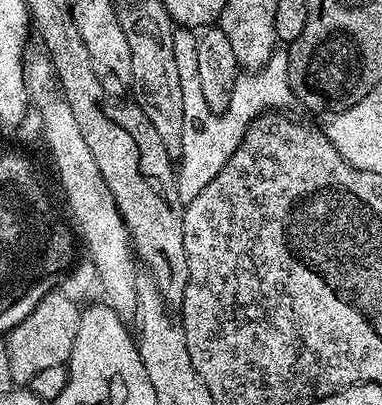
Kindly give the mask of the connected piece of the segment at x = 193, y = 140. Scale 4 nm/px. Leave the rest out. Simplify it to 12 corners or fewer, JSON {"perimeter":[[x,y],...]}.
{"perimeter":[[176,30],[183,87],[179,199],[223,171],[247,127],[295,101],[272,66],[242,72],[213,113],[196,70],[194,30]]}

